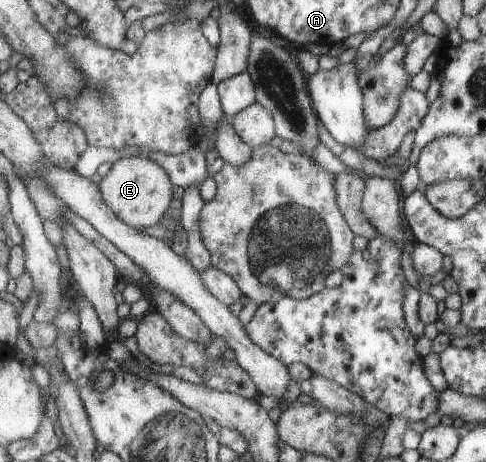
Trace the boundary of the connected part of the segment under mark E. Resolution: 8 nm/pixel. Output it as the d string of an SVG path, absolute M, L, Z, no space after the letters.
M143 157L119 159L101 178L99 186L108 207L112 207L112 211L115 211L124 223L143 231L160 223L160 219L168 213L174 195L174 184L167 169Z

